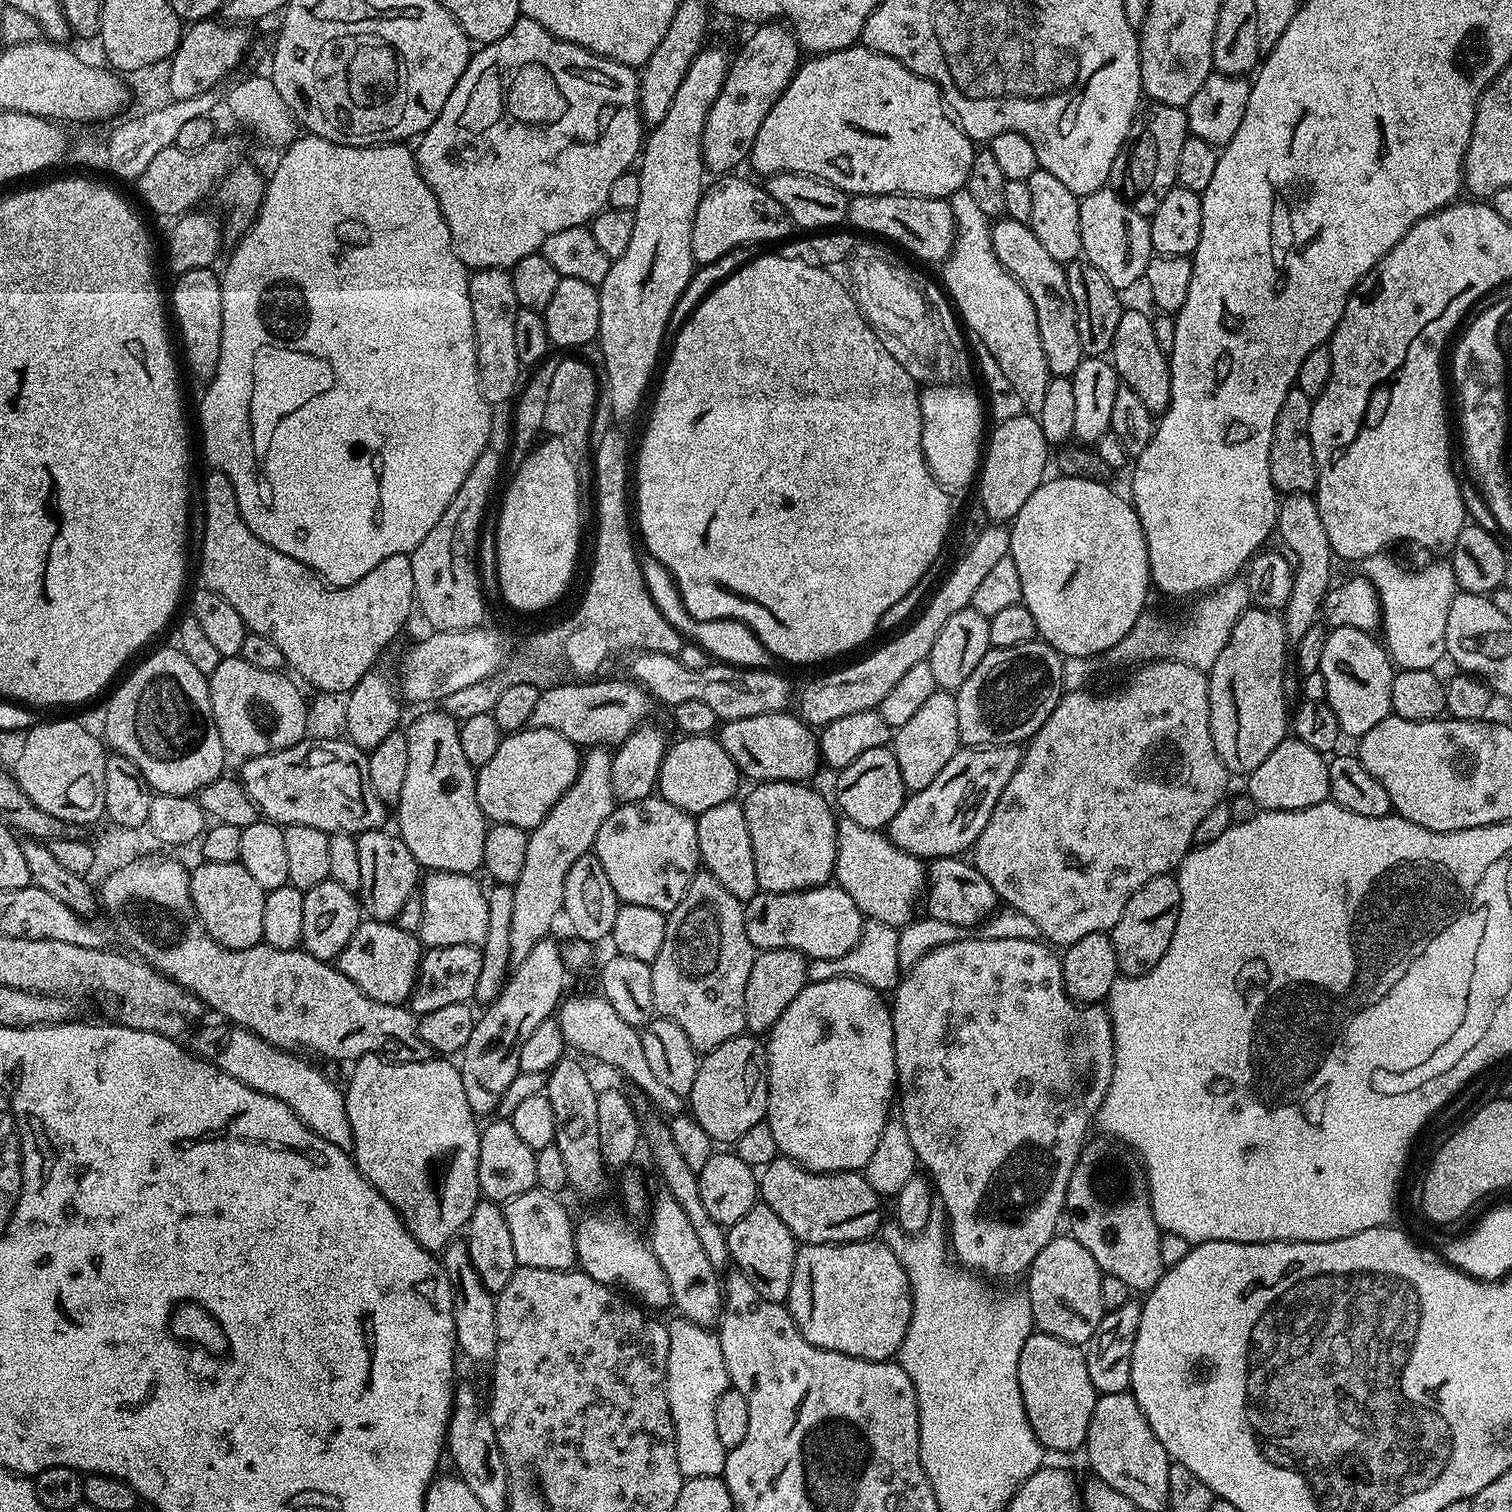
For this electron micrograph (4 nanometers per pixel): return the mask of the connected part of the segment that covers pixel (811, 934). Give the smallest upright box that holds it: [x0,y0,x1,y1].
[744,886,865,960]

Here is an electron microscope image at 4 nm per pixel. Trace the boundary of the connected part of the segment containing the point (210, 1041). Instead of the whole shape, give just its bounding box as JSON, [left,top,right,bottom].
[191,1022,351,1149]

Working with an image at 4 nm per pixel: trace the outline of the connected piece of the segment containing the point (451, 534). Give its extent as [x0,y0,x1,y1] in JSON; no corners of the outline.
[411,450,502,632]

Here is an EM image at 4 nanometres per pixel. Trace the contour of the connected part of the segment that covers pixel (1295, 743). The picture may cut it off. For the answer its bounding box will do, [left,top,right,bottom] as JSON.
[1246,736,1329,811]

